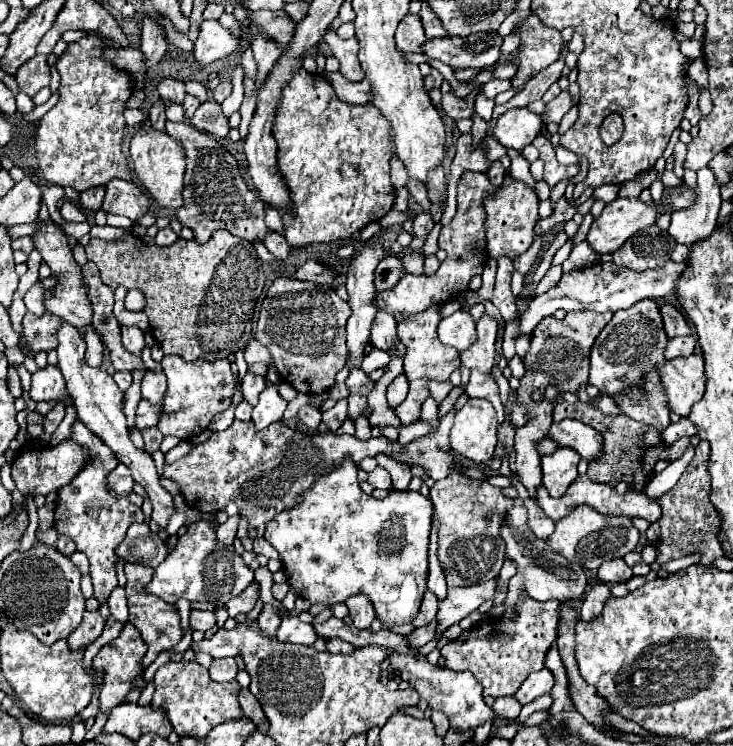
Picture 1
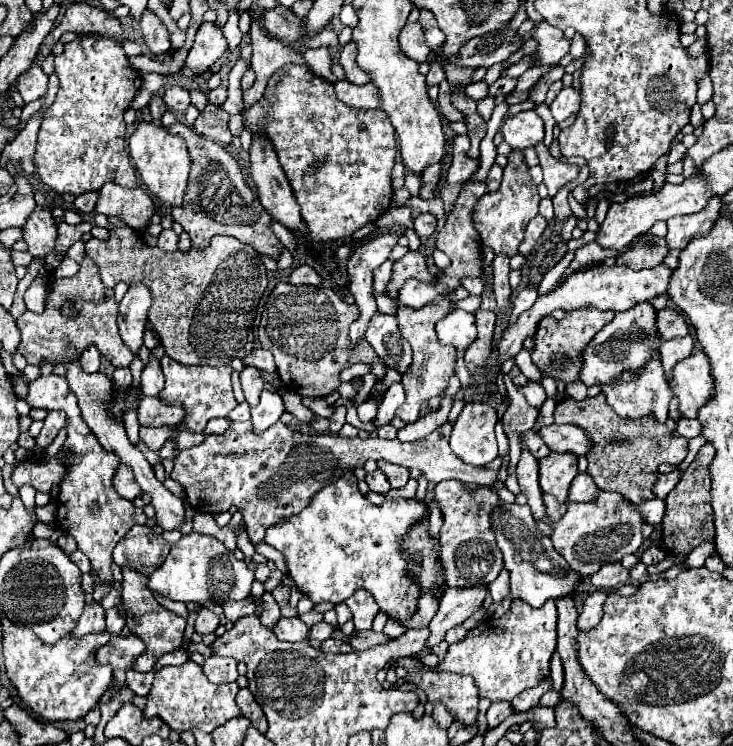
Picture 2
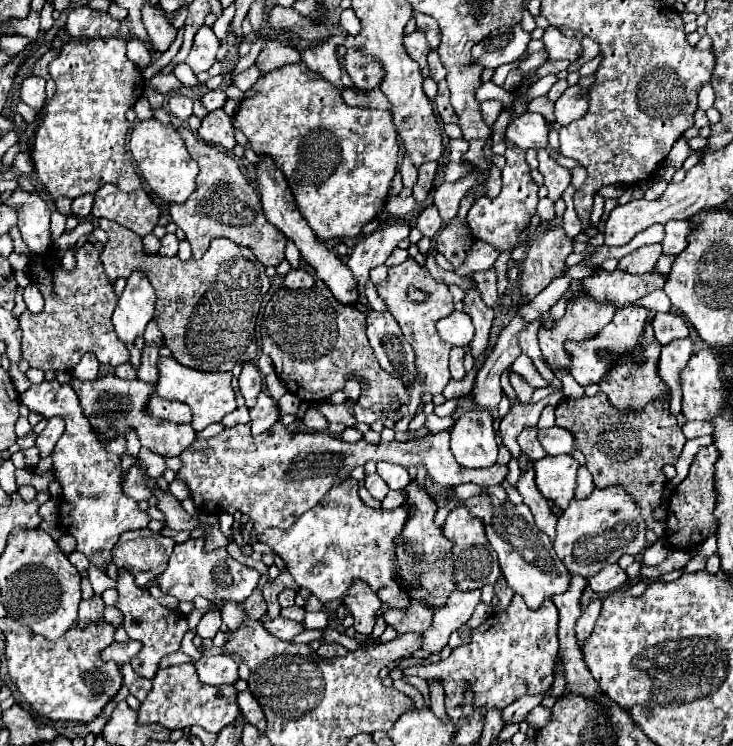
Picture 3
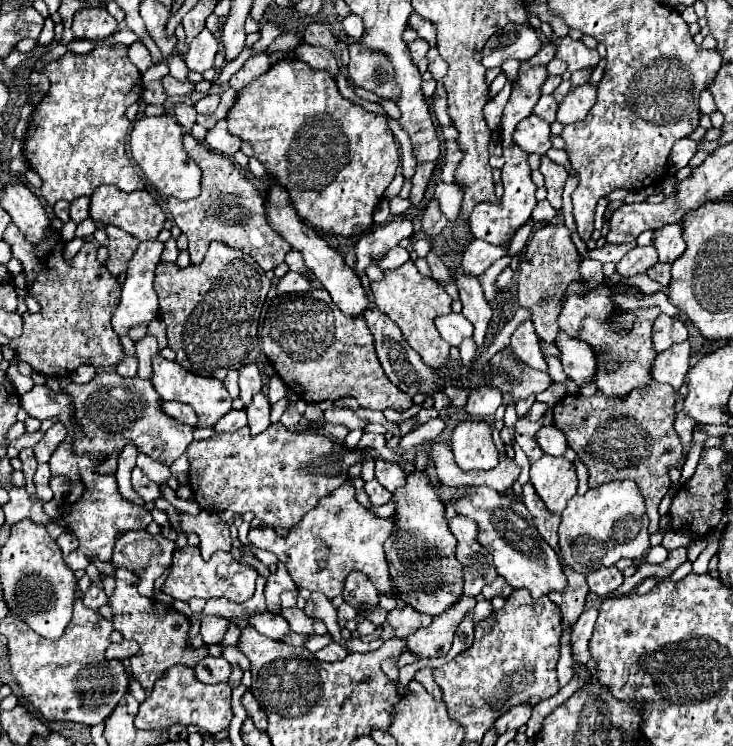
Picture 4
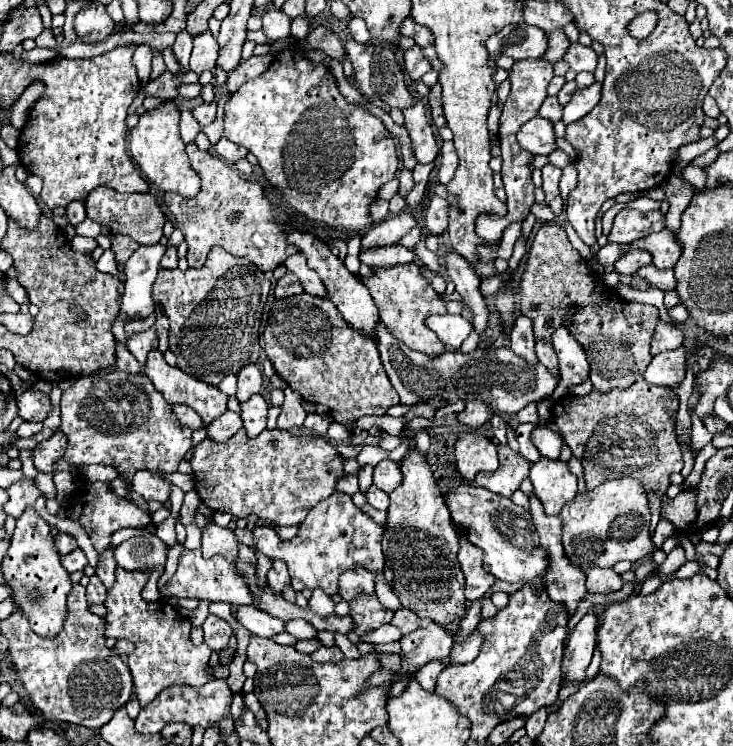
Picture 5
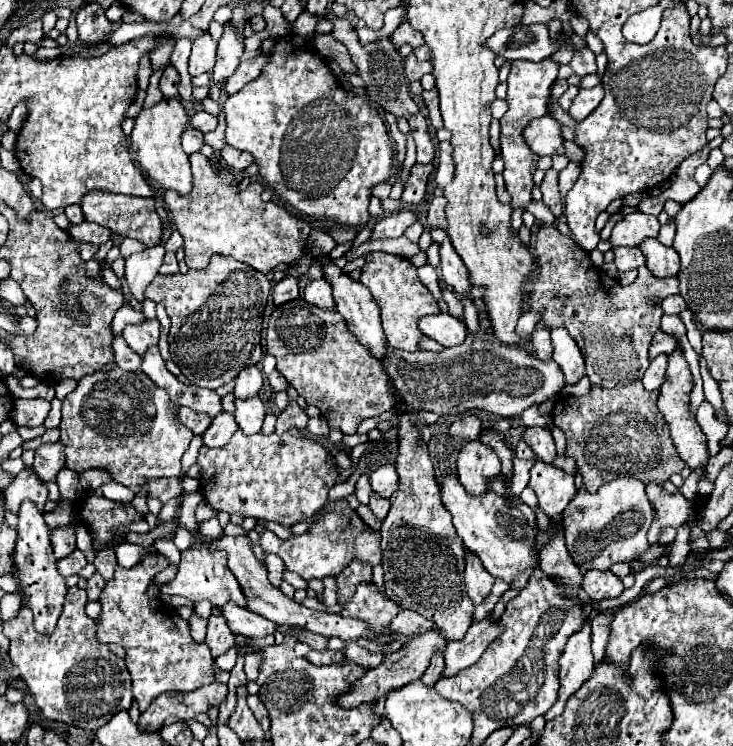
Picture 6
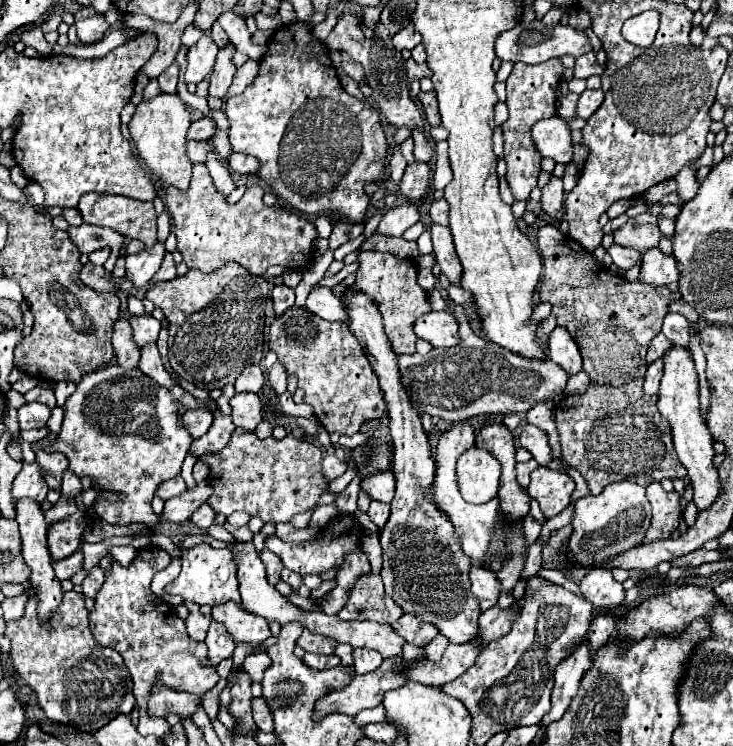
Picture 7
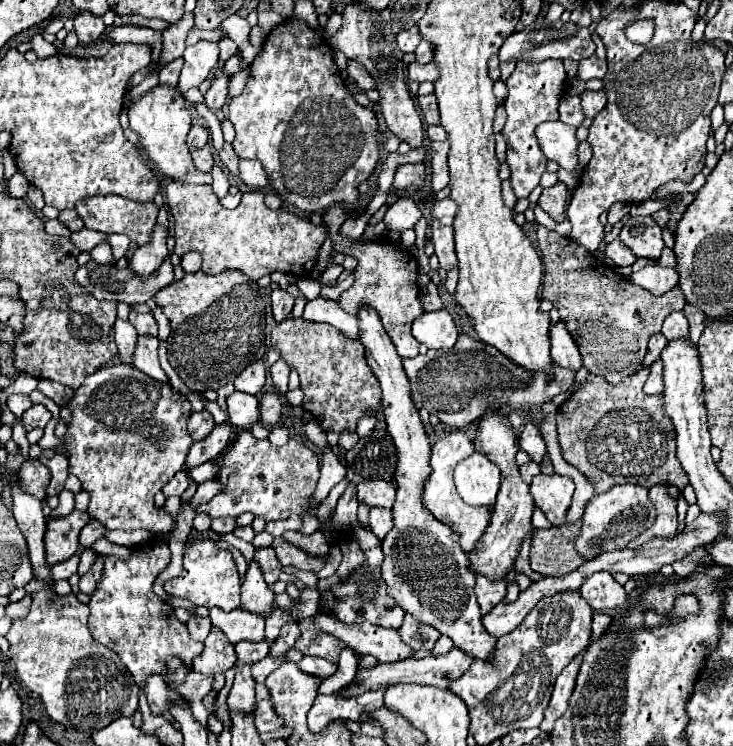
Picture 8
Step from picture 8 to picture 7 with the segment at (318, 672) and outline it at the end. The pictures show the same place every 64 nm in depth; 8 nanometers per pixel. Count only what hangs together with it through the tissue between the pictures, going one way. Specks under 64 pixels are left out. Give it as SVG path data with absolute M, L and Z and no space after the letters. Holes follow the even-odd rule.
M304 654L304 664L310 666L310 668L316 668L316 670L326 670L326 668L332 668L332 666L338 666L340 664L340 658L336 654L330 654L330 656L322 656L322 654Z

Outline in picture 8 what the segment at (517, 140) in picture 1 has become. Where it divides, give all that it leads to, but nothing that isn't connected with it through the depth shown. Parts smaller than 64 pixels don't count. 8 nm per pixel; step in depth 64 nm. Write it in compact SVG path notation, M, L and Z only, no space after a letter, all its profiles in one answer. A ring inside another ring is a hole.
M562 120L554 122L542 122L536 128L536 138L540 144L540 150L548 160L558 162L564 170L574 172L578 168L578 156L576 156L576 128L564 124Z

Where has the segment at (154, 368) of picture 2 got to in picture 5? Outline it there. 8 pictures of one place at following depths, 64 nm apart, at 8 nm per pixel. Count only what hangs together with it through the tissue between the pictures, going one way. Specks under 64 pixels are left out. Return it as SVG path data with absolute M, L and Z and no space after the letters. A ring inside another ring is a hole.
M150 328L146 332L140 332L140 334L134 334L134 336L128 336L128 344L126 346L136 356L136 360L142 364L142 372L144 372L148 352L158 348L158 338L156 338L154 328Z

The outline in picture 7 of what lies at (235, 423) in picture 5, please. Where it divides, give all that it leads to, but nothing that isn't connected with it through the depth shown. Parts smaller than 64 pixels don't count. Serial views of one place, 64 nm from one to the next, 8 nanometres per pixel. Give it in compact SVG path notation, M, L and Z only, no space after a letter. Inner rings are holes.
M216 414L214 416L214 422L210 426L210 430L192 442L190 446L190 452L194 452L198 458L206 452L218 452L226 446L226 442L230 442L230 436L234 432L234 422L230 420L230 416L224 416L224 414Z

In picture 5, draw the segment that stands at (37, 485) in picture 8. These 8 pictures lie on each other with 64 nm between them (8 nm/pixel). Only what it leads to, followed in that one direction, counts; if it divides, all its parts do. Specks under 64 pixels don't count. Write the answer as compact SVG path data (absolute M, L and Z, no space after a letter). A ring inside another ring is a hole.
M22 478L20 482L12 484L8 488L8 496L10 500L4 504L4 512L12 518L18 518L22 516L22 512L28 508L28 506L34 506L34 510L38 512L38 516L42 516L48 524L52 520L52 516L46 512L44 508L44 496L38 492L38 488L34 486L34 480L26 480Z

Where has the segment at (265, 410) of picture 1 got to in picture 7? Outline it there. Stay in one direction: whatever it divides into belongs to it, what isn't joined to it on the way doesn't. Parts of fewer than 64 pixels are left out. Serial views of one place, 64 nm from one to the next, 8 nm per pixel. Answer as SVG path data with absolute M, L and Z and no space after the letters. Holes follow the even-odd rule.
M236 394L230 400L232 420L238 428L246 432L254 432L262 422L262 404L258 394Z

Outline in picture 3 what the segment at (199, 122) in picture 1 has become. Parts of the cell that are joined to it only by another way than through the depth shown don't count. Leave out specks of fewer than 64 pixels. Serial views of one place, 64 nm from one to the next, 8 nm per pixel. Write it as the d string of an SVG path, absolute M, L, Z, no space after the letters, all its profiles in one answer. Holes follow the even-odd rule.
M222 108L208 112L202 118L202 124L198 128L198 136L204 142L208 142L212 146L220 146L224 150L232 150L236 144L234 132L232 132L232 118Z

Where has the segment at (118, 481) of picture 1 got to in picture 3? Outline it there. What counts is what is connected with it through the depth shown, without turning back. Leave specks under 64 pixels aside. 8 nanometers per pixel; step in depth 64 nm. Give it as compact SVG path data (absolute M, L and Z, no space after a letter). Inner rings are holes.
M130 466L128 472L122 476L122 492L130 498L134 498L136 502L140 500L148 500L152 496L152 492L146 488L142 474L138 472L136 466Z

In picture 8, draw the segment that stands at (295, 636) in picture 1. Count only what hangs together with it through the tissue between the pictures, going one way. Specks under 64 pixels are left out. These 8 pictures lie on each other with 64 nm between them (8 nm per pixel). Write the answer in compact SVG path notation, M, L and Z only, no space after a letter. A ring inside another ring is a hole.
M210 608L210 620L214 626L226 632L226 638L232 644L238 644L240 640L262 642L266 638L264 618L258 614L250 614L242 608L236 608L234 612L222 612L220 608Z

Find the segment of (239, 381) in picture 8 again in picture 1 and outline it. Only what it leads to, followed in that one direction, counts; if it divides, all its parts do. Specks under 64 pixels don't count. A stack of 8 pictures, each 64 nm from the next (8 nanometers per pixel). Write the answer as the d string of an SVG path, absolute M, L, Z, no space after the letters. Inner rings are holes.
M248 372L242 378L242 392L244 392L244 400L248 400L252 406L258 404L258 396L260 392L266 388L266 378L258 376L254 372Z

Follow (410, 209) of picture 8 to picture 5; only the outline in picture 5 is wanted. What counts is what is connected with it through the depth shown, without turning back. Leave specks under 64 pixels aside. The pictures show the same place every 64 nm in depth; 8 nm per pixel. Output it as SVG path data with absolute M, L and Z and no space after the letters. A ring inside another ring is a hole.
M402 212L398 216L390 216L382 220L380 224L372 226L364 236L362 236L362 250L372 250L388 244L396 244L402 236L410 232L410 228L416 224L414 216L408 212Z

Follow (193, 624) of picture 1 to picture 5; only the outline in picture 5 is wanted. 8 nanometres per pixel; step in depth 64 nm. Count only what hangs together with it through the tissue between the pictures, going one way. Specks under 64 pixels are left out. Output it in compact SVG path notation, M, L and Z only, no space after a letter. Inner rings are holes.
M208 614L208 618L202 624L204 630L204 642L212 648L212 650L222 650L228 644L228 638L232 634L232 628L226 620Z

